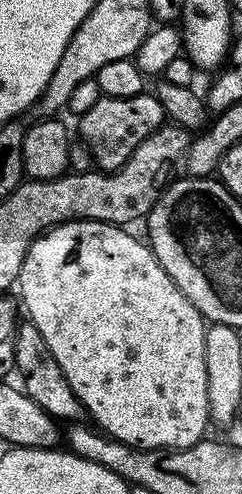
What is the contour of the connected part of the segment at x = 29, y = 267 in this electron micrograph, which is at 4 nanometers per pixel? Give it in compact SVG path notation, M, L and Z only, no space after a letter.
M67 221L61 225L55 225L53 229L43 233L30 251L26 251L26 259L22 263L22 271L18 282L20 289L19 300L22 309L28 312L27 320L46 339L46 347L50 347L50 355L62 367L62 375L66 375L66 382L73 389L74 395L84 405L87 416L111 440L121 441L134 448L142 449L185 449L196 445L205 436L204 428L210 425L208 416L208 400L206 399L206 359L204 358L204 330L206 322L200 312L178 291L174 279L166 275L166 271L158 263L158 259L152 254L151 248L143 240L140 241L134 234L128 233L127 228L101 221Z

